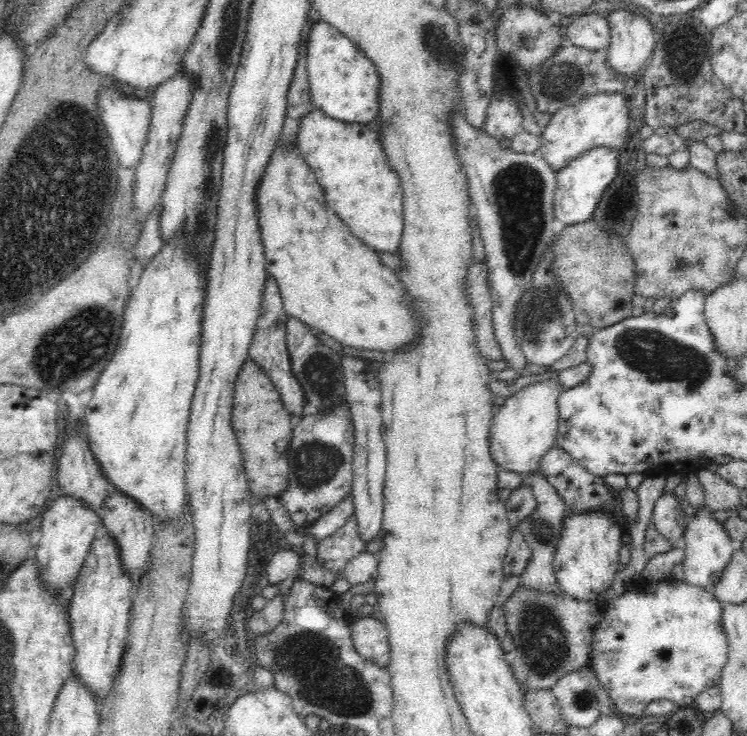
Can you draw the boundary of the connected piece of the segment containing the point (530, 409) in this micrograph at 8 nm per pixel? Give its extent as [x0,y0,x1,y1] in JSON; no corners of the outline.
[488,382,564,477]

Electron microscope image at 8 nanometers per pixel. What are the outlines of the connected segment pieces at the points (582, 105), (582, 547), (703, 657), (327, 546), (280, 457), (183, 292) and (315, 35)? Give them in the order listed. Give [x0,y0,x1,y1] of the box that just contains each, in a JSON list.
[[534,92,628,170],[553,511,622,604],[587,578,728,719],[314,514,365,574],[231,356,293,502],[84,234,207,525],[305,19,378,124]]

